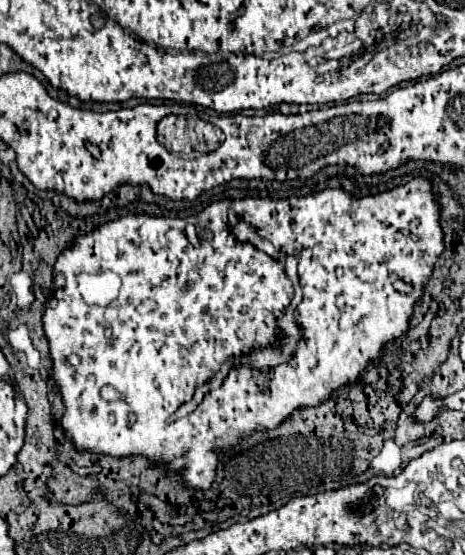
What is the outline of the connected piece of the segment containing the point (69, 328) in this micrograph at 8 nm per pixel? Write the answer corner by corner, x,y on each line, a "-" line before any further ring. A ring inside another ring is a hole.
417,178
417,180
413,180
413,182
407,182
407,184
403,184
403,186
399,186
399,188
393,188
393,190
387,190
387,192
381,192
381,193
379,193
379,194
377,194
377,196
369,196
369,198
355,198
355,197
353,197
353,196
351,196
351,195
350,195
350,194
347,194
347,192
345,192
345,191
344,191
344,190
343,190
343,189
342,189
342,188
333,188
333,190
331,190
331,188
327,188
327,189
325,189
325,190
323,190
323,191
321,191
321,192
319,192
319,194
311,194
311,195
308,195
308,196
305,196
305,198
295,198
295,196
292,196
292,197
290,197
290,198
286,198
286,199
281,199
281,200
272,200
272,199
270,199
270,198
265,198
265,199
264,199
264,200
259,200
259,198
243,198
243,200
235,200
235,202
231,202
231,210
233,210
233,212
235,212
235,214
237,214
237,216
239,216
239,218
241,218
241,220
243,220
243,221
240,221
240,222
239,222
239,223
238,223
238,224
237,224
237,225
235,225
235,226
233,226
233,227
232,227
232,233
233,233
233,235
234,235
234,236
235,236
235,238
236,238
236,239
237,239
237,240
239,240
239,241
241,241
241,242
249,242
249,243
250,243
250,244
241,244
241,242
237,242
237,240
235,240
235,238
233,238
233,236
231,236
231,232
229,232
229,224
227,224
227,220
225,220
225,218
227,218
227,208
223,208
223,206
225,206
225,204
221,204
221,202
217,202
217,204
211,204
211,206
209,206
209,208
205,208
205,212
203,212
203,222
201,222
201,224
199,224
199,226
201,226
201,228
207,228
207,226
211,226
211,230
213,230
213,240
201,240
201,244
199,244
199,248
195,248
195,246
191,246
191,242
192,242
192,235
196,235
196,233
195,233
195,232
196,232
196,231
195,231
195,230
196,230
196,227
195,227
195,225
193,225
193,224
191,224
191,223
190,223
190,224
188,224
188,225
187,225
187,220
181,220
181,218
153,218
153,216
145,216
145,214
137,214
137,216
135,216
135,214
129,214
129,216
123,216
123,218
119,218
119,220
115,220
115,222
109,222
109,224
103,224
103,226
101,226
101,228
95,228
95,230
93,230
93,232
89,232
89,234
85,234
85,236
79,236
79,238
77,238
77,240
75,240
75,244
73,244
73,246
71,246
71,248
67,248
67,250
65,250
65,252
63,252
63,254
61,254
61,256
59,256
59,258
57,258
57,264
55,264
55,274
63,274
63,286
61,286
61,288
57,288
57,290
55,290
55,294
53,294
53,298
49,298
49,300
47,300
47,304
45,304
45,314
43,314
43,322
45,322
45,324
47,324
47,322
49,322
49,324
51,324
51,322
57,322
57,326
53,326
53,328
55,328
55,327
56,327
56,338
55,338
55,350
56,350
56,356
53,356
53,359
52,359
52,361
53,361
53,369
54,369
54,370
53,370
53,371
52,371
52,377
53,377
53,378
54,378
54,380
55,380
55,381
56,381
56,383
57,383
57,384
59,384
59,388
61,388
61,394
63,394
63,402
65,402
65,408
67,408
67,410
65,410
65,414
63,414
63,420
61,420
61,424
63,424
63,428
65,428
65,434
67,434
67,436
69,436
69,438
71,438
71,442
73,442
73,444
75,444
75,448
79,448
79,450
89,450
89,452
97,452
97,454
109,454
109,456
119,456
119,458
123,458
123,456
131,456
131,454
143,454
143,456
147,456
147,458
149,458
149,460
153,460
153,462
161,462
161,464
163,464
163,466
165,466
165,468
167,468
167,472
179,472
179,468
181,468
181,474
183,474
183,478
185,478
185,482
187,482
187,486
191,486
191,488
193,488
193,490
205,490
205,488
209,488
209,486
211,486
211,484
213,484
213,480
215,480
215,466
217,466
217,454
219,454
219,452
221,452
221,450
229,450
229,446
233,446
233,442
235,442
235,444
237,444
237,442
239,442
239,440
241,440
241,438
245,438
245,436
249,436
249,434
251,434
251,432
253,432
253,430
265,430
265,429
273,429
273,428
275,428
275,426
278,426
278,425
279,425
279,424
280,424
280,423
281,423
281,422
283,422
283,421
284,421
284,420
286,420
286,419
287,419
287,418
289,418
289,416
290,416
290,415
291,415
291,414
292,414
292,413
293,413
293,411
294,411
294,410
295,410
295,408
299,408
299,406
317,406
317,404
321,404
321,402
325,402
325,400
327,400
327,398
329,398
329,394
331,394
331,390
337,390
337,388
339,388
339,386
341,386
341,384
351,384
351,382
355,382
355,380
357,380
357,378
359,378
359,374
361,374
361,372
363,372
363,370
365,370
365,368
367,368
367,364
369,364
369,362
371,362
371,360
375,360
375,358
377,358
377,356
379,356
379,352
381,352
381,348
383,348
383,346
385,346
385,344
387,344
387,342
389,342
389,340
395,340
395,338
397,338
397,336
401,336
401,334
403,334
403,332
405,332
405,330
407,330
407,328
409,328
409,318
411,318
411,312
413,312
413,306
415,306
415,302
419,302
419,298
421,298
421,294
423,294
423,288
425,288
425,284
427,284
427,280
429,280
429,276
431,276
431,272
433,272
433,266
435,266
435,262
437,262
437,258
439,258
439,256
441,256
441,252
443,252
443,251
444,251
444,249
445,249
445,245
444,245
444,242
443,242
443,238
444,238
444,232
443,232
443,230
441,230
441,226
439,226
439,206
437,206
437,202
435,202
435,196
433,196
433,194
431,194
431,184
429,184
429,182
427,182
427,180
425,180
425,178
-
272,244
273,244
273,246
275,246
275,248
279,248
279,250
281,250
281,252
283,252
283,254
285,254
285,256
288,256
288,257
286,257
286,264
285,264
285,260
283,260
283,258
281,258
281,260
273,260
273,258
274,258
274,259
276,259
276,256
273,256
273,255
272,255
-
107,270
111,270
111,272
115,272
115,274
117,274
117,276
119,276
119,278
121,278
121,290
119,290
119,296
117,296
117,298
115,298
115,302
111,302
111,304
107,304
107,306
97,306
97,304
87,304
87,302
85,302
85,300
83,300
83,296
81,296
81,292
79,292
79,274
101,274
101,272
107,272
-
145,300
151,300
151,302
153,302
153,304
155,304
155,308
153,308
153,310
151,310
151,308
141,308
141,304
143,304
143,302
145,302
-
285,308
287,308
287,309
286,309
286,312
285,312
285,314
284,314
284,316
283,316
283,317
282,317
282,318
281,318
281,319
280,319
280,320
279,320
279,321
278,321
278,325
279,325
279,327
280,327
280,328
281,328
281,329
282,329
282,332
283,332
283,333
282,333
282,334
281,334
281,335
280,335
280,336
279,336
279,338
280,338
280,339
281,339
281,340
283,340
283,341
284,341
284,344
283,344
283,345
282,345
282,346
280,346
280,347
270,347
270,348
266,348
266,349
259,349
259,346
267,346
267,344
275,344
275,334
277,334
277,326
275,326
275,318
279,318
279,316
281,316
281,312
283,312
283,310
285,310
-
283,362
285,362
285,368
283,368
283,370
269,370
269,369
271,369
271,368
272,368
272,367
275,367
275,366
276,366
276,365
277,365
277,364
281,364
281,363
283,363
-
105,384
111,384
111,386
113,386
113,388
115,388
115,390
117,390
117,392
119,392
119,400
113,400
113,402
107,402
107,400
103,400
103,398
101,398
101,394
99,394
99,390
101,390
101,388
103,388
103,386
105,386
-
159,410
165,410
165,412
167,412
167,414
171,414
171,412
175,412
175,410
177,410
177,411
176,411
176,412
175,412
175,413
174,413
174,414
173,414
173,415
172,415
172,416
170,416
170,417
169,417
169,422
165,422
165,420
161,420
161,418
159,418
159,416
161,416
161,414
159,414

